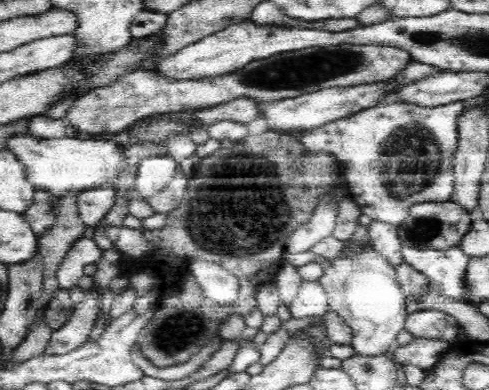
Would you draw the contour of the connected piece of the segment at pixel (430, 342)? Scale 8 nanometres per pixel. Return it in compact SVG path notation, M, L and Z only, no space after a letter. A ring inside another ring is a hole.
M413 337L411 343L398 346L392 353L392 360L399 366L400 370L403 365L417 365L419 368L429 370L431 366L435 365L439 354L447 347L449 347L449 343L444 339Z

